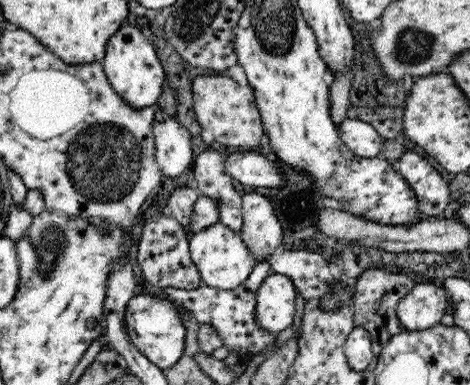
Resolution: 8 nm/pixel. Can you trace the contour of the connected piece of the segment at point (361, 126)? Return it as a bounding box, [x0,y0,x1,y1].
[339,119,384,158]

